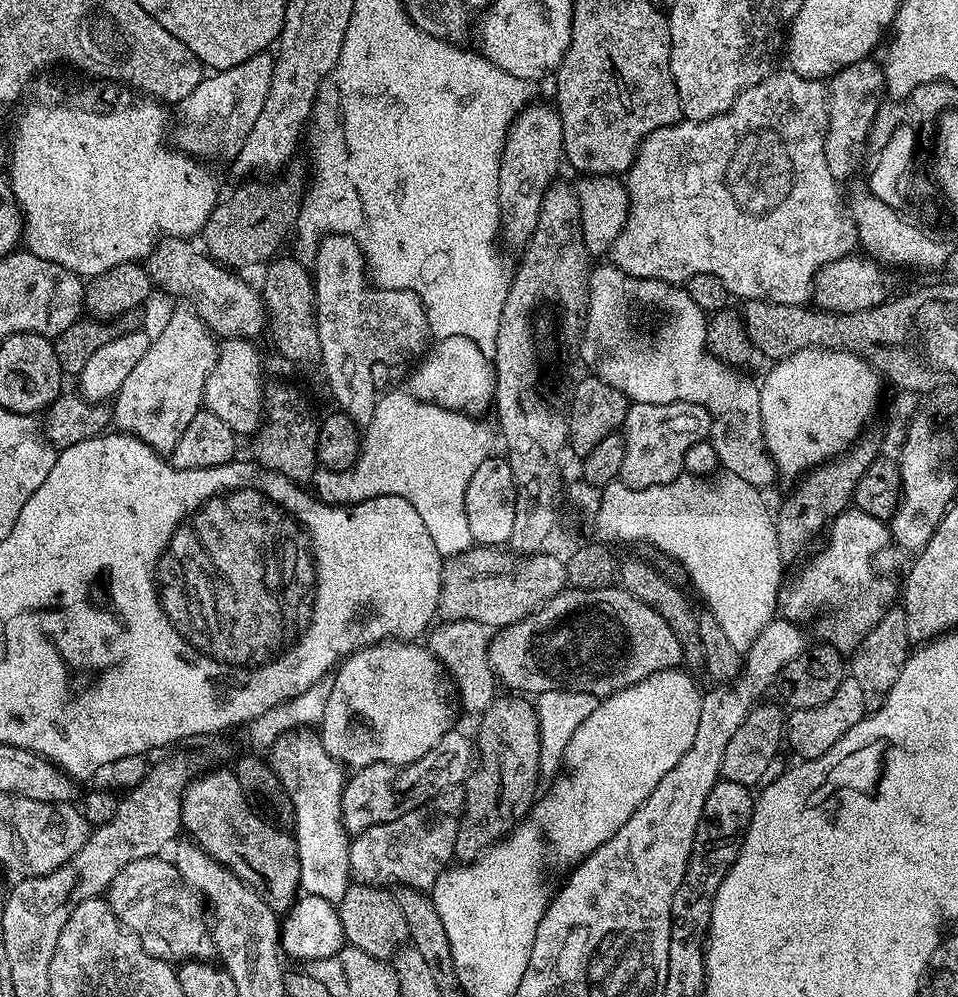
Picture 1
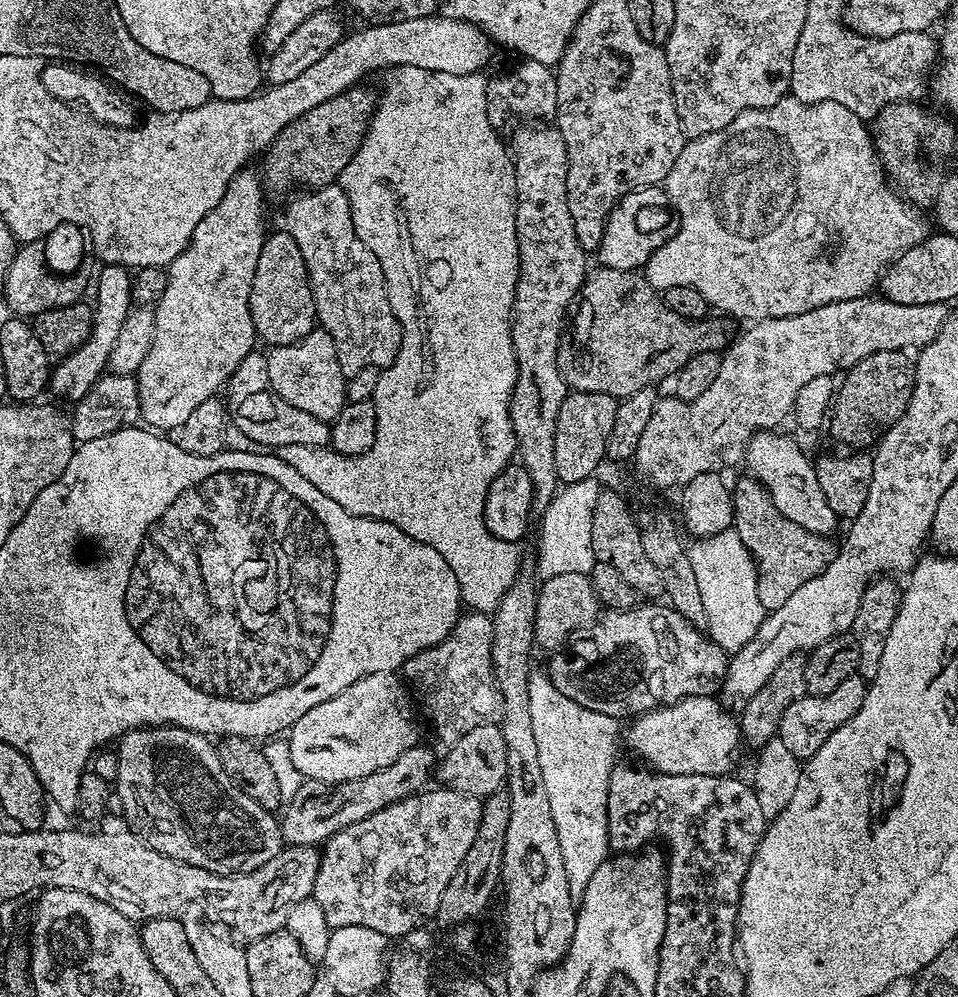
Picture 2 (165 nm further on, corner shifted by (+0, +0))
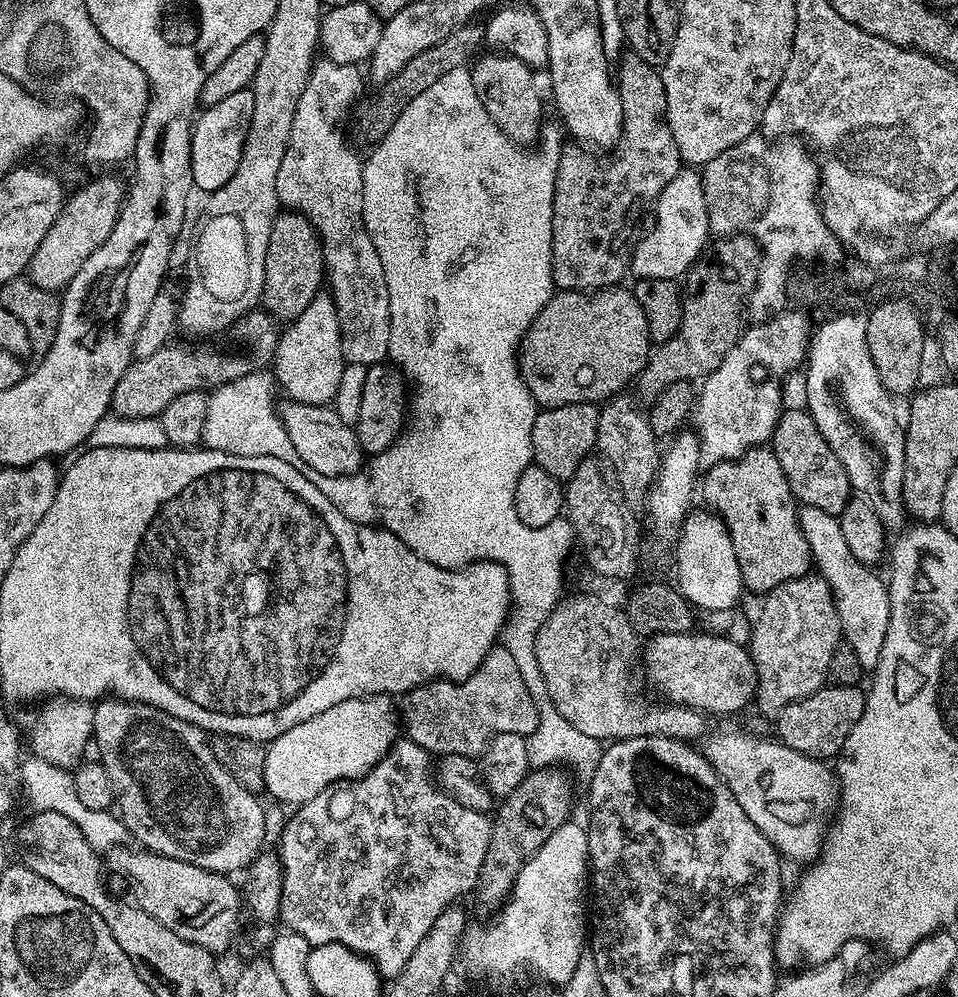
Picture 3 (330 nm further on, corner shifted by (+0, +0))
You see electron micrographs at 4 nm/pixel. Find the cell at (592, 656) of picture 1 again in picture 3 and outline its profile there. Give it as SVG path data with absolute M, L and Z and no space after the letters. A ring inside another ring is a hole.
M664 632L653 636L642 648L642 672L661 692L665 701L680 704L684 708L695 708L705 714L711 712L740 712L753 703L756 694L756 667L751 651L743 643L729 639L727 635L711 636L708 632Z

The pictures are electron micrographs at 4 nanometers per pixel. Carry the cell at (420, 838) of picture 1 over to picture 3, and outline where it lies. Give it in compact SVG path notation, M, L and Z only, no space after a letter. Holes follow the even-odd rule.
M407 738L397 739L390 751L370 769L365 776L350 780L333 787L329 792L318 794L306 804L301 804L296 812L284 824L284 833L280 836L280 867L284 869L282 878L282 898L280 899L280 920L289 932L302 934L309 946L326 943L338 943L348 947L350 951L367 957L375 964L381 977L394 978L410 962L414 950L432 926L434 920L442 914L442 910L453 907L459 896L473 891L480 880L482 861L486 858L486 850L490 846L492 820L485 813L475 812L462 806L454 798L450 798L436 783L433 757L422 746Z

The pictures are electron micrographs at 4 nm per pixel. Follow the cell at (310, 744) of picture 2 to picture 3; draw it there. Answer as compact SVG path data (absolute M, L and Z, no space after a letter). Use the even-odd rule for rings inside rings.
M355 696L346 704L330 706L330 710L322 710L322 714L314 714L314 718L306 718L306 722L298 722L298 726L286 730L286 734L267 745L264 753L264 786L267 795L272 795L276 800L285 800L291 806L299 806L341 782L365 776L398 739L398 708L392 704L395 703L391 696Z

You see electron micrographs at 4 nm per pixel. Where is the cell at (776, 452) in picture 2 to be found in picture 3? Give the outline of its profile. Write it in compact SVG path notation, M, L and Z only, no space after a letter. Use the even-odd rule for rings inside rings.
M804 506L799 509L798 523L800 533L806 538L808 550L812 553L815 571L832 591L843 643L852 648L854 654L858 654L861 669L875 670L882 654L882 642L886 642L886 626L890 626L887 583L883 579L878 580L869 565L860 564L858 558L850 554L850 546L846 546L846 537L842 534L842 526L837 517Z

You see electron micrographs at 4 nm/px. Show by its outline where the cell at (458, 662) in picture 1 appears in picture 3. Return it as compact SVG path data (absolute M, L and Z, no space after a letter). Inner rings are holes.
M503 646L491 648L478 666L478 670L470 674L470 678L459 682L443 678L429 680L427 684L420 684L403 693L403 700L402 728L403 731L404 728L408 731L405 732L407 739L413 740L429 754L435 754L437 757L462 754L476 758L498 734L518 734L526 738L538 726L538 715L528 716L528 707L533 707L534 701L528 695L526 682L522 682L522 673L518 671L518 665L514 663L510 650L506 650Z

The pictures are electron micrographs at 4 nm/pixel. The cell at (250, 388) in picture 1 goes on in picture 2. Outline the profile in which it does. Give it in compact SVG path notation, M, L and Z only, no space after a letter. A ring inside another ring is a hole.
M260 350L246 354L246 358L242 358L238 370L234 370L226 385L226 407L231 427L235 431L237 428L243 438L254 438L256 445L264 450L280 450L276 448L286 446L290 447L290 450L300 446L325 447L332 439L330 424L288 405L270 386L267 355L263 351L260 353Z

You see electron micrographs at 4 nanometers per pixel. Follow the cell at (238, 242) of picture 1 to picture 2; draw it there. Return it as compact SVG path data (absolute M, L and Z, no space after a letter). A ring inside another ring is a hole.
M353 86L330 98L330 102L306 110L306 114L294 118L294 122L279 132L262 156L262 179L271 191L273 188L276 192L284 192L295 184L301 184L301 189L311 190L339 181L342 170L350 166L350 158L358 154L358 146L362 146L378 103L377 93L364 87Z

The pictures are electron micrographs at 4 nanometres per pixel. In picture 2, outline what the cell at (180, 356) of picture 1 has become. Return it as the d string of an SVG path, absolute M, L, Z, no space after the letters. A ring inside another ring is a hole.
M245 166L230 182L230 186L226 186L226 194L222 194L222 202L218 202L218 206L214 206L214 210L210 210L210 214L206 214L206 218L202 218L202 222L198 222L198 226L194 226L194 234L190 238L190 242L182 250L182 254L178 254L178 258L174 258L174 262L169 264L166 271L168 281L166 282L166 294L162 294L162 298L154 305L156 314L156 322L154 324L154 343L150 346L150 354L146 354L146 358L142 361L142 366L134 373L136 385L138 386L138 402L140 403L141 421L149 429L167 430L178 426L197 406L202 406L202 402L213 399L217 395L216 392L225 387L228 379L234 374L234 370L238 370L238 366L242 362L242 358L246 358L246 354L250 354L258 344L258 337L254 322L251 321L250 312L250 290L254 282L254 270L258 270L258 254L264 245L264 237L266 235L266 227L264 228L264 192L266 193L266 185L259 171L251 172L251 167Z

